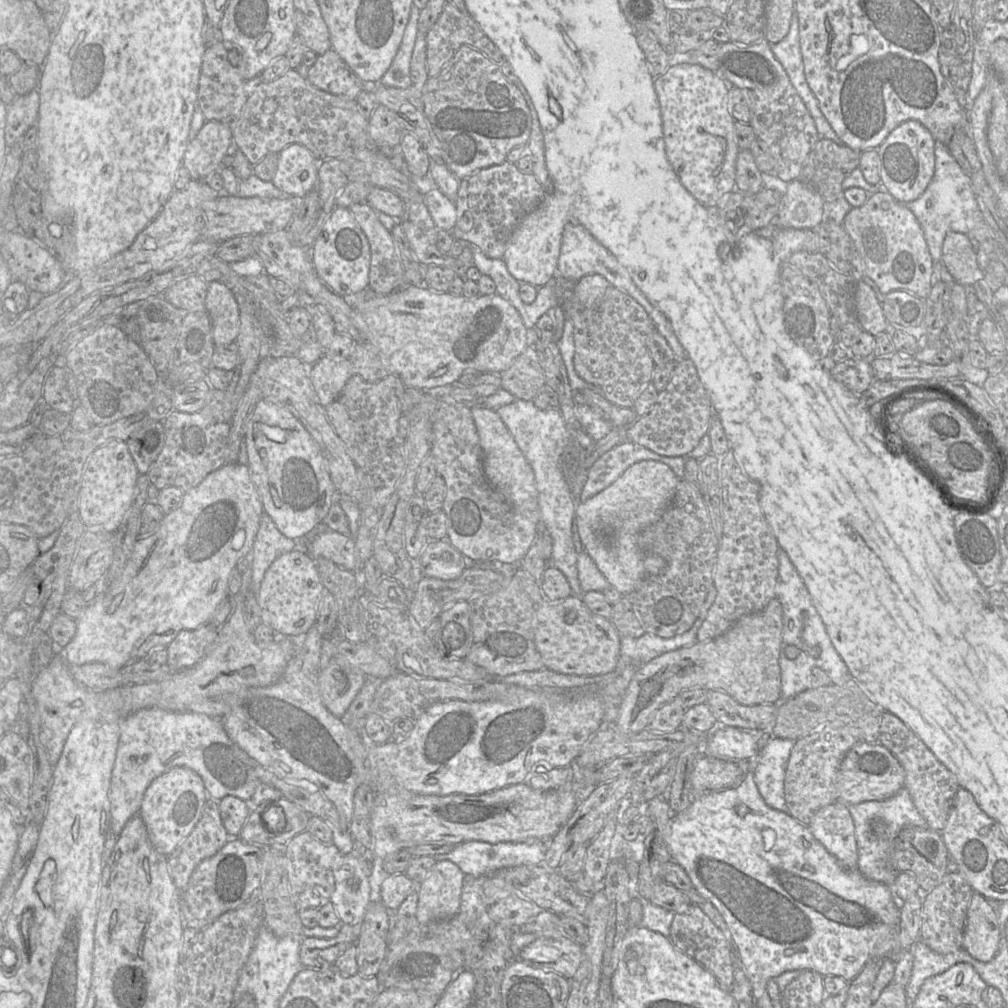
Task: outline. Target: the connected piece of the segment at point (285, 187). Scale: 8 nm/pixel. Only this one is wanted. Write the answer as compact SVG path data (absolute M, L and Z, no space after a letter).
M293 143L278 153L278 166L272 183L294 199L302 199L317 189L318 161L302 144Z

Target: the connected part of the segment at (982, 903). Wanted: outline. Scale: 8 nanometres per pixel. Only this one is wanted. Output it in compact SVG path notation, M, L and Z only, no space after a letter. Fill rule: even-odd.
M974 892L967 911L963 948L974 959L989 962L998 952L999 941L997 911L985 897Z

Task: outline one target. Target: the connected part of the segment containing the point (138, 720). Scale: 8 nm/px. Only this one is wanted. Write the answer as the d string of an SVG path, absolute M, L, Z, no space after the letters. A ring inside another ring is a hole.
M149 707L137 710L129 714L127 717L125 717L120 724L120 735L119 735L118 748L116 751L116 760L112 770L110 790L109 790L109 801L110 801L110 810L111 810L111 830L114 833L114 835L117 836L118 839L127 821L132 816L139 814L144 793L148 788L148 786L150 785L150 783L164 772L170 770L173 767L178 767L178 766L188 767L200 775L200 777L204 782L208 798L220 801L223 797L232 795L249 803L255 791L256 786L260 783L254 771L255 764L256 763L230 739L230 737L228 736L227 732L223 727L220 718L214 718L206 714L196 713L191 711L170 711L158 707Z

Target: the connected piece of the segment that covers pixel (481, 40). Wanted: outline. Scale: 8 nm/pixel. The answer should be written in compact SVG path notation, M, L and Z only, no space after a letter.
M447 1L437 21L426 34L426 63L428 76L437 76L460 47L464 45L471 46L481 51L496 64L500 65L504 60L499 49L481 30L473 17L467 11L461 11L452 2Z

